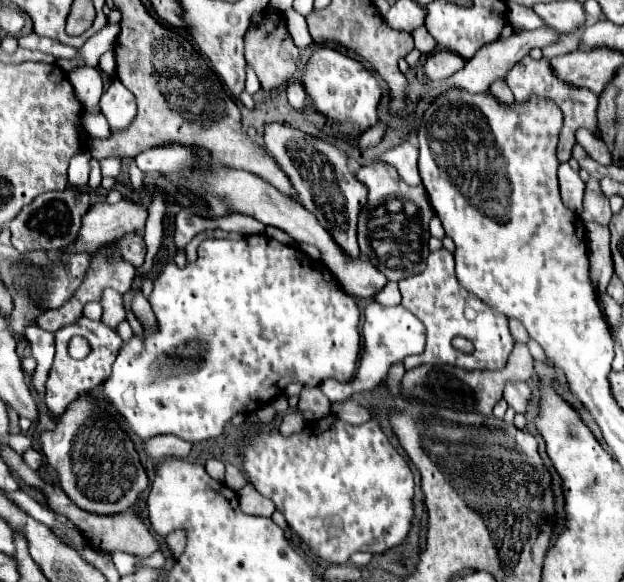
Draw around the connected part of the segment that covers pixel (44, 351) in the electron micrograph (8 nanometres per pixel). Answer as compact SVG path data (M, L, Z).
M32 323L26 329L26 339L30 341L30 349L32 349L32 357L36 359L36 371L32 375L32 387L38 393L40 401L44 403L46 397L46 389L44 383L48 379L48 371L52 367L52 359L54 359L54 335L42 331L36 323Z

